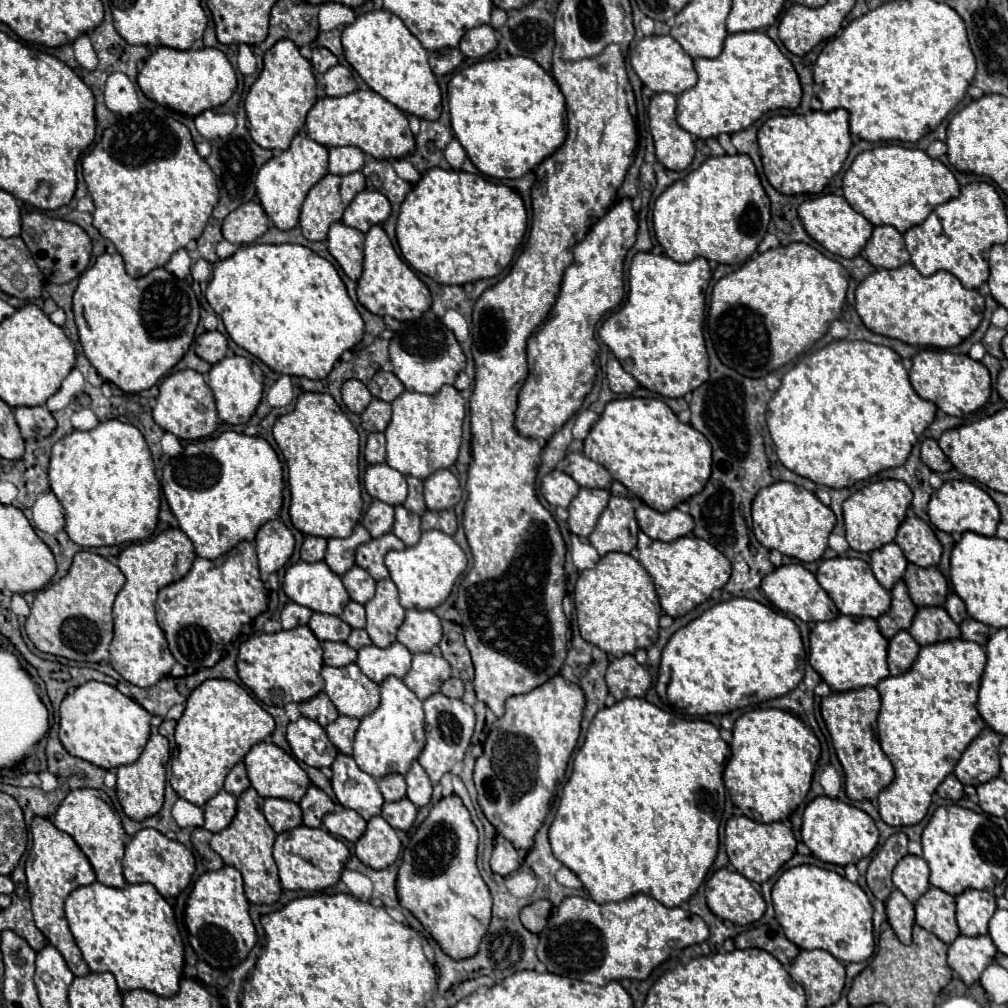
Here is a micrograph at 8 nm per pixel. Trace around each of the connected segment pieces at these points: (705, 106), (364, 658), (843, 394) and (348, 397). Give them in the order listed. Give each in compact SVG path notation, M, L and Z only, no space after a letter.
M764 32L728 34L718 58L696 58L698 84L678 96L678 124L696 138L716 138L752 126L770 110L794 110L802 100L802 86L792 62Z
M394 642L388 648L364 646L358 650L356 660L360 670L376 684L382 684L388 676L396 676L402 680L410 670L410 662L412 654L400 642Z
M834 340L818 352L804 354L790 368L780 390L768 402L766 422L776 446L778 460L798 476L804 476L820 486L850 488L882 470L898 468L906 462L912 446L922 432L932 424L936 404L920 398L910 386L902 358L888 346L872 342Z
M348 380L342 386L342 400L344 400L344 404L346 404L348 410L352 410L354 414L362 414L364 408L370 404L372 396L370 396L368 388L362 382Z

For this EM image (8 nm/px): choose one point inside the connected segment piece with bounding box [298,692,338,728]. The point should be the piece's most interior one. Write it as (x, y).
(319, 708)

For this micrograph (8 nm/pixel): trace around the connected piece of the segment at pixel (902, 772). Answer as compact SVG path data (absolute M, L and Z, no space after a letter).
M958 638L924 646L908 672L888 676L876 686L882 698L878 738L896 772L894 782L878 796L878 812L888 826L912 826L924 820L932 792L954 772L962 750L986 728L976 710L984 666L984 650Z

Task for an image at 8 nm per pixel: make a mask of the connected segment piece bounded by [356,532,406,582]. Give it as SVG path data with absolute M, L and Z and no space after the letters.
M392 532L384 534L380 538L372 538L370 542L358 546L356 550L356 564L366 570L376 582L382 578L388 578L388 568L384 564L384 556L390 550L404 550L404 542L400 538L396 538Z

